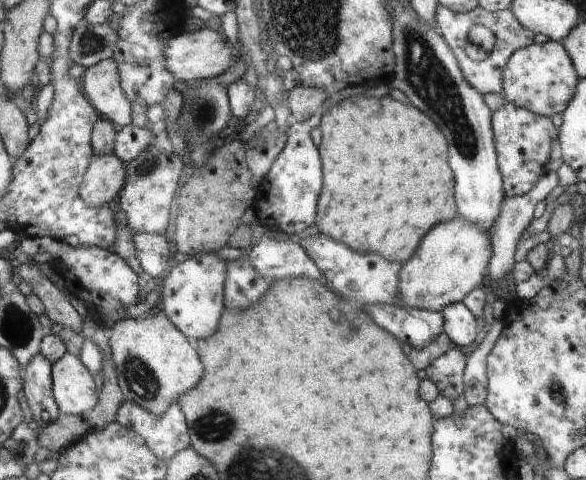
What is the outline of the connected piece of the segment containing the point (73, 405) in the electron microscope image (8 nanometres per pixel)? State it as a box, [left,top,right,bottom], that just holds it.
[54,353,98,415]

